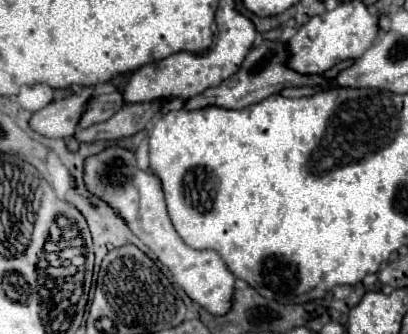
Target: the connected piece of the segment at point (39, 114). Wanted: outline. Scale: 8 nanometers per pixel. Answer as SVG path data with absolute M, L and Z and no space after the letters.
M85 87L81 95L69 95L67 99L51 101L47 107L33 113L33 117L29 119L29 127L45 137L69 139L77 129L77 121L89 97L91 89Z

